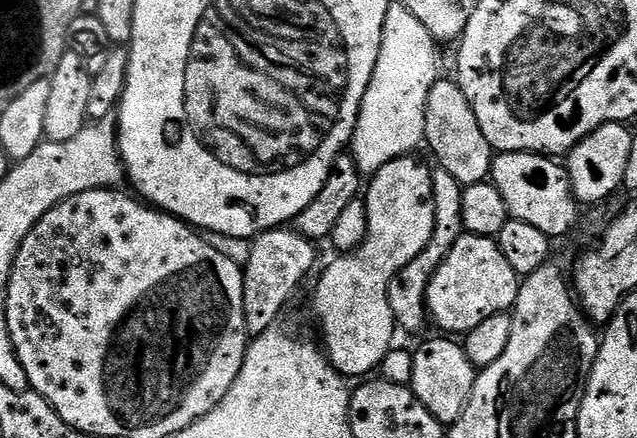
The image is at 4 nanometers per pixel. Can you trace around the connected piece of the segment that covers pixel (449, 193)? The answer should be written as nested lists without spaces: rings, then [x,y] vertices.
[[[435,169],[431,172],[431,180],[433,181],[433,205],[435,206],[435,224],[433,225],[433,237],[429,237],[429,245],[425,245],[425,249],[421,249],[421,253],[417,257],[413,257],[413,261],[409,261],[409,265],[405,265],[405,269],[401,269],[393,277],[393,281],[389,281],[389,289],[387,296],[389,297],[389,309],[393,309],[393,317],[396,324],[400,328],[403,327],[407,331],[419,331],[423,326],[428,326],[429,316],[427,313],[427,286],[433,277],[433,273],[441,265],[441,261],[449,253],[449,249],[453,249],[456,241],[464,235],[463,217],[461,209],[461,201],[463,200],[463,184],[457,181],[457,177],[453,177],[453,173],[442,169]]]

